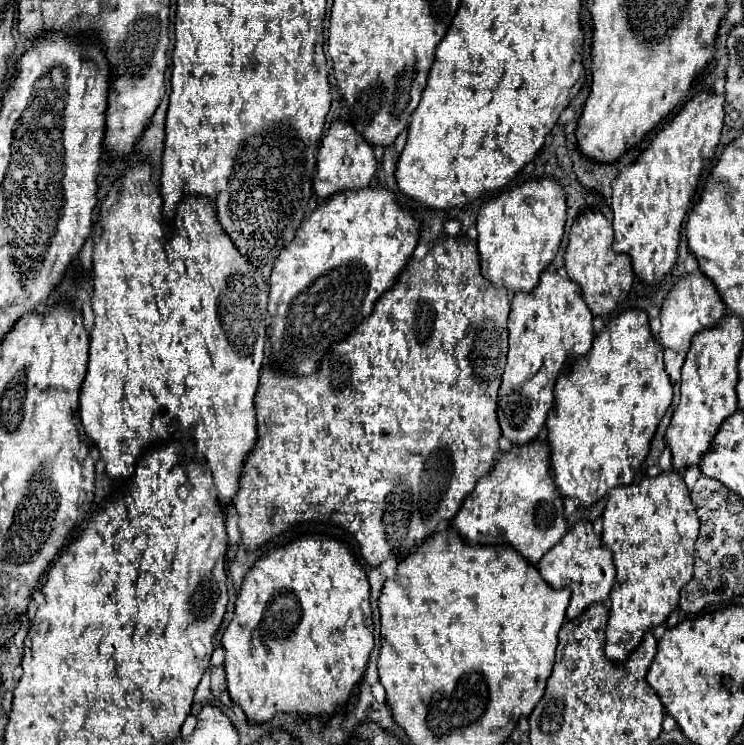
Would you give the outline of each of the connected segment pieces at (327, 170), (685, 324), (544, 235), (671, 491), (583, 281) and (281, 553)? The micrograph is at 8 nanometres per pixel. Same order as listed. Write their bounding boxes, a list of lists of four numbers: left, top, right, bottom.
[[313,120,377,202],[659,270,727,352],[477,178,565,292],[603,470,699,662],[565,210,633,318],[221,534,373,724]]

